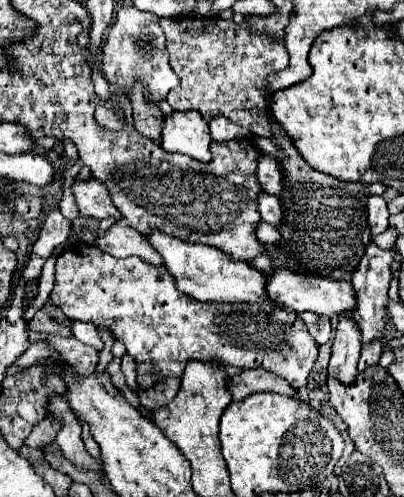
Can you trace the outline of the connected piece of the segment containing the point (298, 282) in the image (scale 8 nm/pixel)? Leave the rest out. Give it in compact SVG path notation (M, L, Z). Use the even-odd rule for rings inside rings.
M278 268L266 284L266 292L270 296L270 300L274 300L276 304L284 306L290 312L302 314L302 312L314 312L318 316L340 316L346 312L354 310L354 288L350 282L340 282L340 280L330 280L330 278L320 278L320 276L304 276L304 274L296 274L290 272L288 268Z

